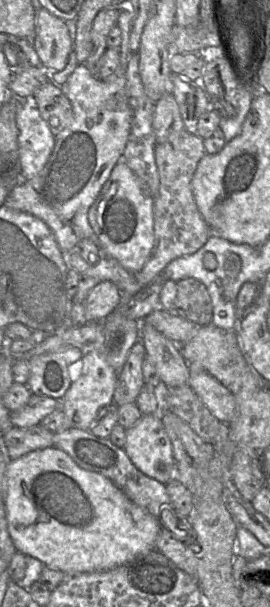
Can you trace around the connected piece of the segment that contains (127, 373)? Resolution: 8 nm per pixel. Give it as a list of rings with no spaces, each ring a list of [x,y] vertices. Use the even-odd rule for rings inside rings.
[[[138,340],[129,351],[123,367],[118,372],[113,395],[113,403],[117,406],[135,403],[137,396],[145,387],[142,364],[146,356],[143,343]]]

